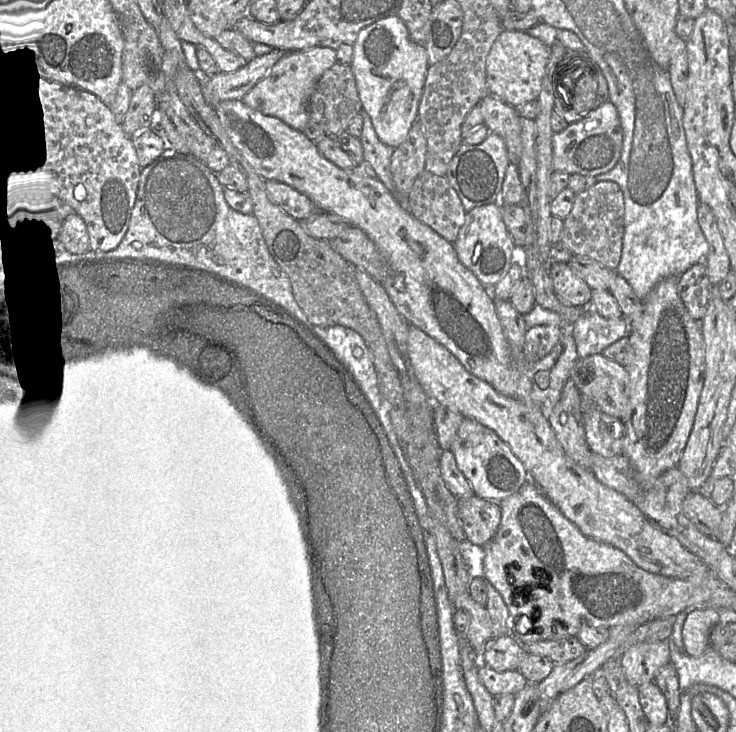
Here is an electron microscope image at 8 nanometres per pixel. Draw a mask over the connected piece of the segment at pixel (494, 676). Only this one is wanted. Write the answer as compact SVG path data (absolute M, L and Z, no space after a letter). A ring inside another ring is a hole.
M480 664L478 676L491 695L516 695L528 683L519 670L498 672L485 664Z

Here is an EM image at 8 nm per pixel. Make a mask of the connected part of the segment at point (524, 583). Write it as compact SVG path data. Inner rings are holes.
M532 481L498 503L501 523L494 538L482 549L478 572L502 597L510 616L509 634L523 646L542 640L577 636L584 626L607 629L616 625L638 626L657 618L675 617L690 606L694 592L690 582L648 572L622 550L587 537ZM533 585L537 588L530 590ZM521 591L529 593L530 597L522 597Z

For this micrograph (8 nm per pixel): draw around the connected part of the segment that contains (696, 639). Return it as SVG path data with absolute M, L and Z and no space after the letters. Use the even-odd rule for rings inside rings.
M712 607L692 609L686 616L682 628L682 642L688 656L700 657L709 646L709 633L720 621L718 612Z

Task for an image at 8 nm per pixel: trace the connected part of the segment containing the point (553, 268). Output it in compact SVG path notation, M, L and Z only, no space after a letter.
M550 263L549 275L562 302L576 307L590 306L592 289L567 263Z

